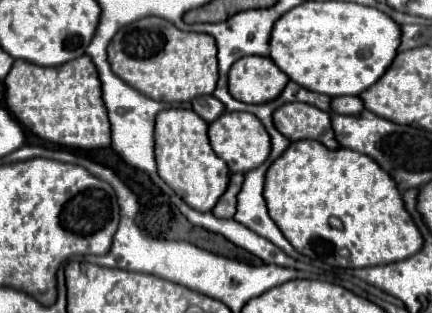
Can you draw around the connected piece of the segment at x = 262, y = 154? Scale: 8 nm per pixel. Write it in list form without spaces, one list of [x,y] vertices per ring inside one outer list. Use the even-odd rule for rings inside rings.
[[[242,111],[222,113],[216,121],[212,121],[208,125],[208,137],[210,137],[210,145],[212,145],[214,153],[226,161],[226,165],[232,173],[246,173],[250,169],[256,169],[270,155],[270,137],[266,133],[266,129],[260,125],[258,117],[254,117],[250,113],[242,113]]]

